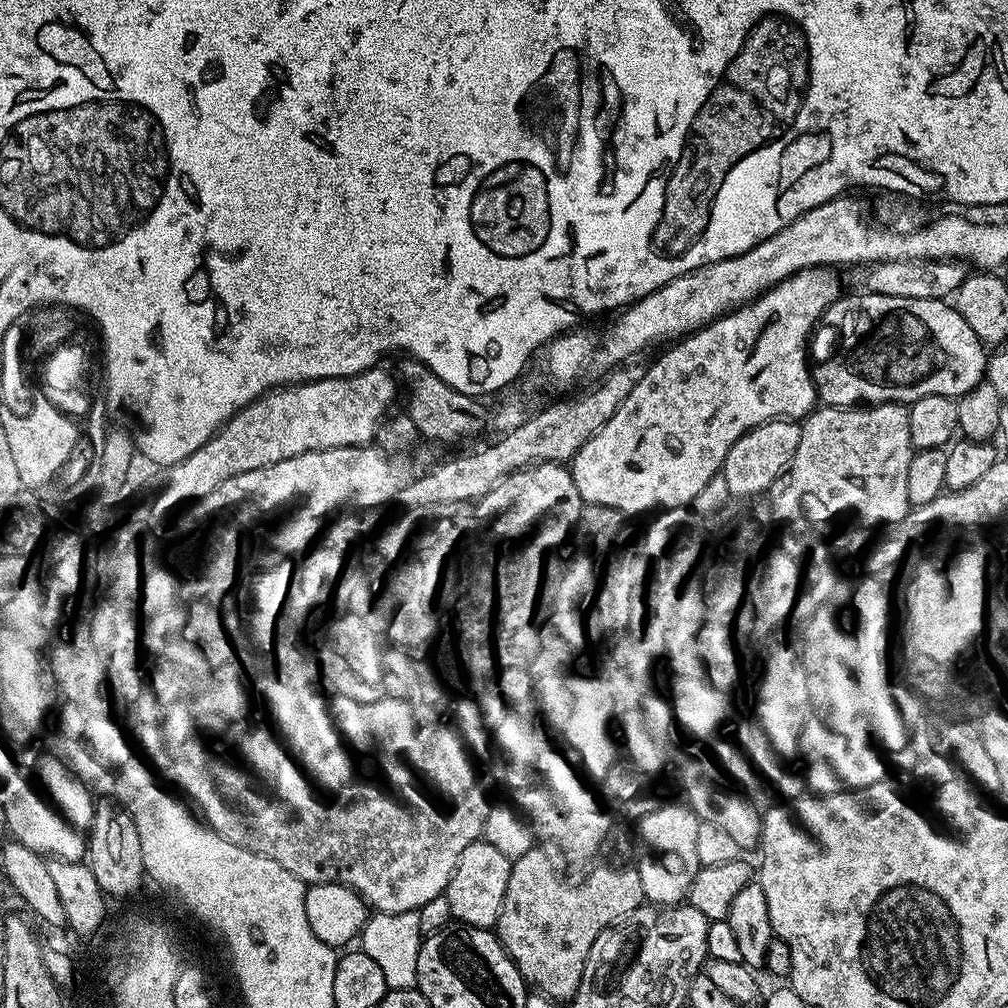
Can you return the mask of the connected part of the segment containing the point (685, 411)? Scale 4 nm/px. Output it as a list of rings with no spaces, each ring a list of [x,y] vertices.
[[[828,266],[795,272],[790,278],[778,282],[767,292],[757,296],[751,304],[745,304],[743,308],[729,312],[727,316],[722,316],[673,343],[669,352],[662,353],[652,365],[647,365],[644,368],[644,376],[636,383],[634,390],[630,390],[626,402],[618,406],[618,414],[614,414],[614,418],[610,418],[610,422],[606,422],[606,426],[602,426],[602,430],[598,430],[598,434],[594,434],[590,442],[586,442],[586,446],[582,446],[582,450],[578,450],[578,454],[570,462],[574,486],[578,486],[581,501],[585,505],[614,506],[614,510],[623,512],[628,518],[640,516],[643,512],[656,514],[670,508],[685,508],[690,502],[694,502],[694,498],[698,498],[698,493],[705,488],[706,482],[710,482],[710,478],[721,475],[726,454],[730,454],[730,446],[734,446],[734,442],[738,442],[742,434],[746,434],[754,426],[762,426],[768,420],[803,421],[818,404],[814,372],[810,364],[808,368],[808,335],[811,334],[812,327],[819,322],[820,315],[840,296],[840,280],[832,272],[835,271]]]

